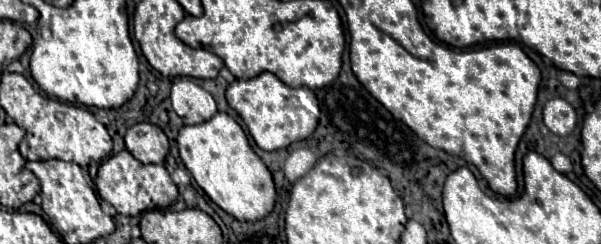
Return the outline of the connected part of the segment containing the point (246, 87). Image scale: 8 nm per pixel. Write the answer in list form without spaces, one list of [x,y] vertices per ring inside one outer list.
[[[262,72],[250,80],[236,80],[226,90],[228,104],[238,112],[238,116],[248,126],[250,136],[262,150],[280,150],[292,142],[308,138],[318,124],[320,108],[314,90],[308,86],[290,88],[282,84],[274,74]]]

